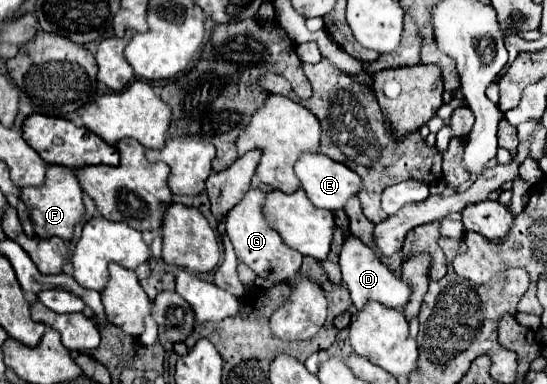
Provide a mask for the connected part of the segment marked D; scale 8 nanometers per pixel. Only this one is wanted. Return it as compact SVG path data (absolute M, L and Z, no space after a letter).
M350 235L346 241L344 241L344 247L340 251L340 269L342 269L342 279L344 283L348 285L348 291L350 291L350 297L352 297L352 303L356 307L356 311L364 309L370 301L378 301L390 309L398 309L398 311L404 311L406 303L410 301L410 287L400 279L396 277L378 257L376 253L364 245L360 239L356 239L354 235Z

